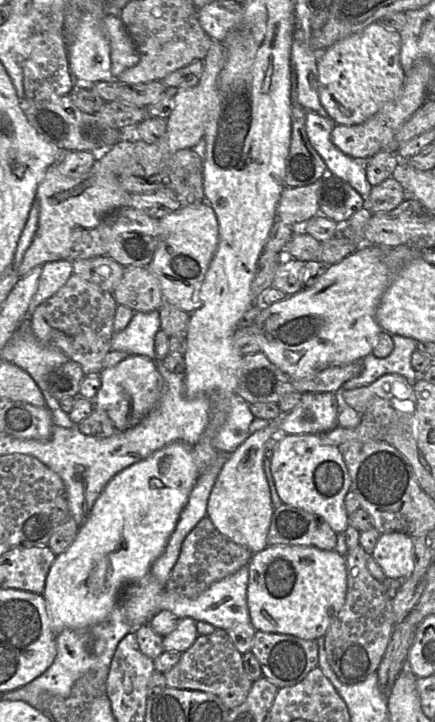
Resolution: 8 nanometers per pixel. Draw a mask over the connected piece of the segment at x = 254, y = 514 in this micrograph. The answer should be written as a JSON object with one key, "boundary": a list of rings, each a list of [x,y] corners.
{"boundary":[[[279,420],[269,421],[265,428],[249,435],[232,454],[226,457],[208,498],[206,516],[213,525],[221,534],[236,544],[247,547],[252,553],[257,553],[268,546],[267,535],[274,507],[263,468],[264,446],[269,439],[279,435]]]}

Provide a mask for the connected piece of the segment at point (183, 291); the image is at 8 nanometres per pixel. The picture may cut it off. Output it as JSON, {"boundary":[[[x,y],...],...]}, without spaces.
{"boundary":[[[205,201],[183,206],[159,219],[162,240],[148,269],[160,283],[164,300],[193,312],[200,306],[199,292],[219,242],[219,223],[213,208]]]}

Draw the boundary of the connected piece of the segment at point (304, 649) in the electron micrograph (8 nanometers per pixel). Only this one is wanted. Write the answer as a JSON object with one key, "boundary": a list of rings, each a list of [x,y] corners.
{"boundary":[[[256,631],[252,652],[260,663],[262,676],[279,689],[293,686],[318,665],[317,640],[305,640],[294,635]]]}

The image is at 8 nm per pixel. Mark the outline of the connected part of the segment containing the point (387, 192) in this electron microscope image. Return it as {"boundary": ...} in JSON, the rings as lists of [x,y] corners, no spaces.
{"boundary":[[[391,176],[373,186],[370,191],[369,200],[364,202],[364,208],[371,213],[388,212],[395,209],[407,194],[400,182]]]}

